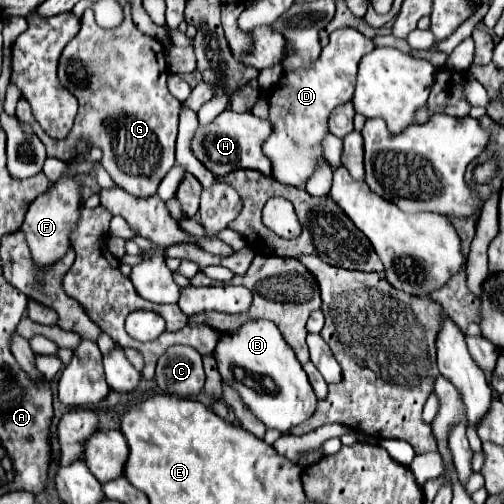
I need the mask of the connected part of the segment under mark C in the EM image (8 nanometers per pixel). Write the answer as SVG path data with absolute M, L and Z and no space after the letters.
M170 346L156 364L156 384L166 394L194 398L202 392L206 382L202 356L192 346Z

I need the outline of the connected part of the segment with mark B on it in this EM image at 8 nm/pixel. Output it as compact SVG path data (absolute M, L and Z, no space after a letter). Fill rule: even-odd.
M266 320L246 322L236 334L224 334L218 340L214 356L218 360L222 378L240 392L244 404L260 422L264 422L266 428L274 428L286 434L316 412L318 400L308 382L308 376L292 350L288 350L288 344L284 342L280 330L276 330L276 324ZM234 368L242 368L246 372L242 382L234 378Z

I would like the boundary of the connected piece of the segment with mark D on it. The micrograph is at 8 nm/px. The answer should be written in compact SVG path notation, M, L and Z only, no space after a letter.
M338 28L330 34L328 46L322 48L322 54L308 68L284 72L268 100L268 120L272 124L272 134L262 146L264 154L272 162L274 180L296 188L306 188L308 178L318 170L320 162L324 162L322 140L328 134L330 112L352 100L358 62L372 50L372 40L368 40L358 30Z

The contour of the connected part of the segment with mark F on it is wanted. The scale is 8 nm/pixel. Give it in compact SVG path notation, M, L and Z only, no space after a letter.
M62 176L50 190L46 190L44 194L40 194L28 208L24 224L22 224L22 232L26 234L28 246L32 250L32 258L38 266L48 268L50 264L54 264L56 260L60 260L68 246L70 246L70 230L74 228L76 220L78 220L78 210L80 210L80 184L76 178L72 176Z

